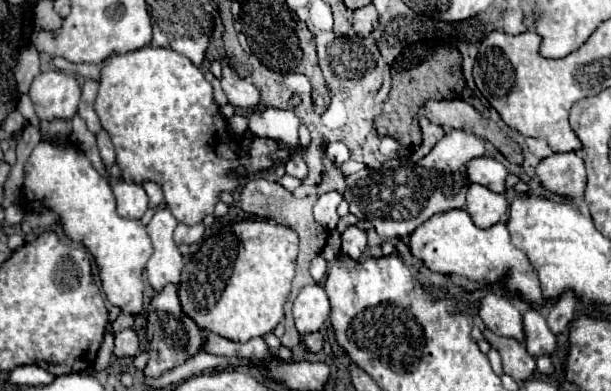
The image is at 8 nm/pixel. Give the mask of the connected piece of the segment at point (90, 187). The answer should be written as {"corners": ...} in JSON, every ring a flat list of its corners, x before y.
{"corners":[[39,142,27,164,23,196,29,204,41,202,41,210,55,210,61,216,65,234,83,242,95,256,99,278,107,300,123,314,139,316,143,312,143,268,153,252,149,234,141,220,121,218,115,210,115,198,105,178,97,174,87,156,75,146,61,146,57,142]]}

